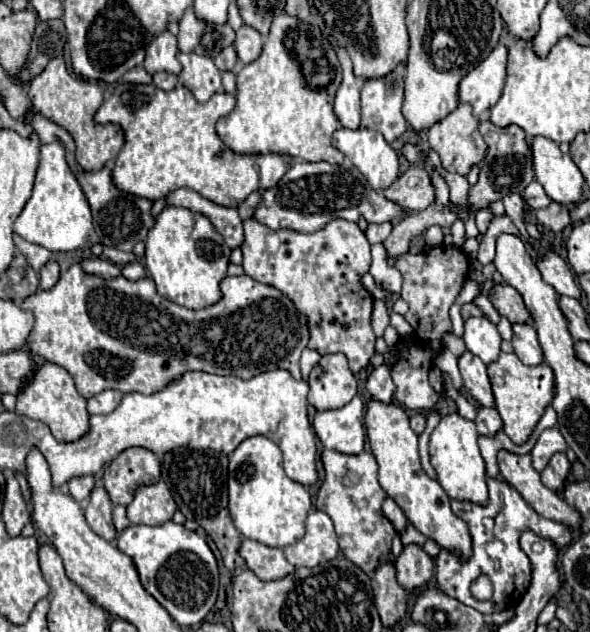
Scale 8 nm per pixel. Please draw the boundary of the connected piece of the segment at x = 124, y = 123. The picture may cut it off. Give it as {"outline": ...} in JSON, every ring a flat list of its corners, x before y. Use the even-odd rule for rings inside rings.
{"outline":[[118,84,112,96,104,100,104,104,94,114,96,124,116,124,124,132,124,146,112,170,114,186,122,192,142,196,148,200,160,200,178,188,188,188,214,204,232,206,232,208,238,208,248,198,248,194,256,190,272,188,286,174,290,158,284,158,278,154,258,154,258,156,232,154,216,136,214,126,218,118,230,114,234,106,236,106,236,98,226,92,218,92,208,102,200,104,194,100,192,92,184,86,176,86,176,90,164,92,156,88,154,84,146,84,146,86,144,84]]}

